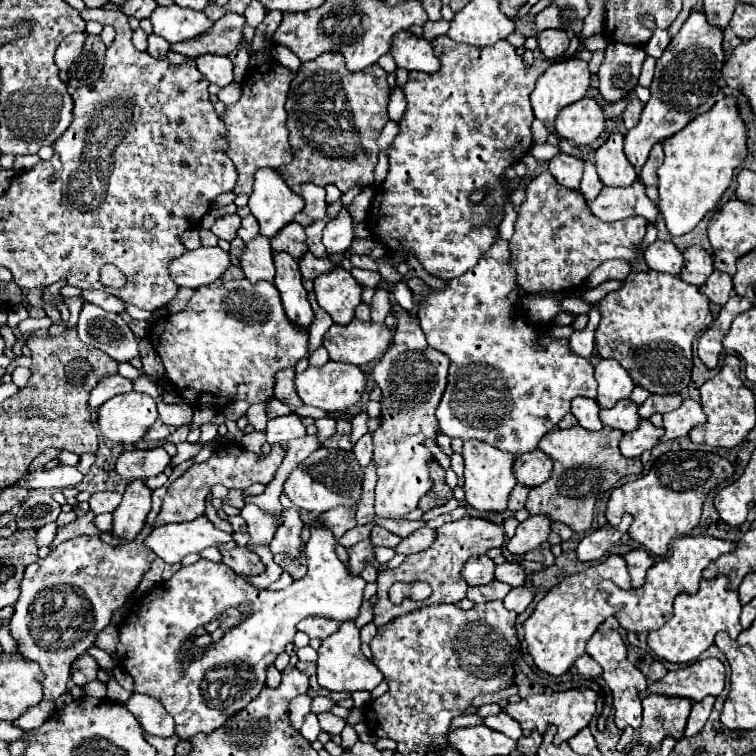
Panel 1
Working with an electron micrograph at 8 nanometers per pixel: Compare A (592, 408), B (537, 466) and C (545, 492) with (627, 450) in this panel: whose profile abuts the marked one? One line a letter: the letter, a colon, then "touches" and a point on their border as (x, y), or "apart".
A: apart
B: apart
C: touches (624, 455)

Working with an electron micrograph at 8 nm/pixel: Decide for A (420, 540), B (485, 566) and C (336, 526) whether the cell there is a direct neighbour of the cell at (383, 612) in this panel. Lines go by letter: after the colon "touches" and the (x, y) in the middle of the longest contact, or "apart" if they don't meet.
A: touches (426, 547)
B: touches (463, 566)
C: apart

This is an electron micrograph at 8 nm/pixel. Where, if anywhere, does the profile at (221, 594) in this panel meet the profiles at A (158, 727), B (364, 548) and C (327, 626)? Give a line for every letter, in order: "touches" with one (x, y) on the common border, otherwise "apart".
A: touches (161, 705)
B: touches (352, 574)
C: touches (317, 615)

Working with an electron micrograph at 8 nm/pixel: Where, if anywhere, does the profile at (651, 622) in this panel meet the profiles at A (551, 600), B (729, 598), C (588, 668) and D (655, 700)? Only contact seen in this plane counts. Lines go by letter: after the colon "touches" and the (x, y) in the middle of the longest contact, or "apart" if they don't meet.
A: touches (621, 588)
B: touches (673, 604)
C: apart
D: apart

